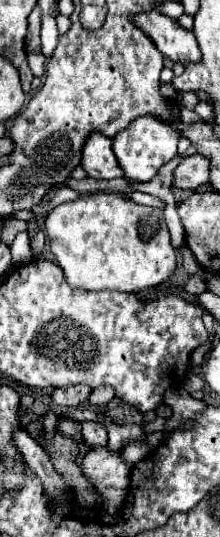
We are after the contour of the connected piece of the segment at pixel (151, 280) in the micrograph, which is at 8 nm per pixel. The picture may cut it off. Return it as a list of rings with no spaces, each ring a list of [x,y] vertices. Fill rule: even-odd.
[[[121,193],[81,195],[77,201],[57,205],[47,215],[45,227],[49,237],[49,249],[57,257],[57,263],[63,269],[67,283],[75,289],[85,291],[113,289],[123,293],[139,293],[167,281],[177,267],[177,257],[175,249],[169,243],[169,229],[165,221],[157,221],[153,213],[153,207],[139,205]]]

